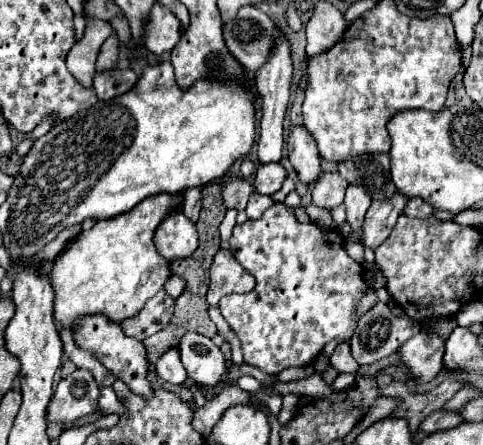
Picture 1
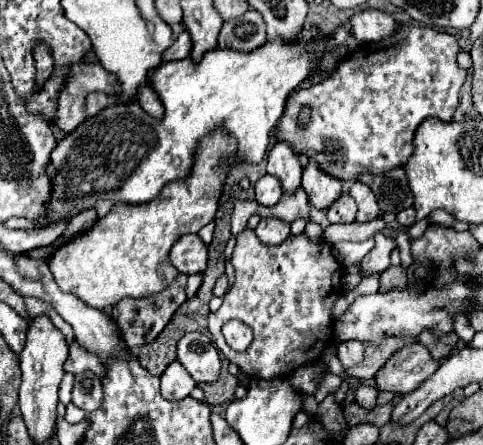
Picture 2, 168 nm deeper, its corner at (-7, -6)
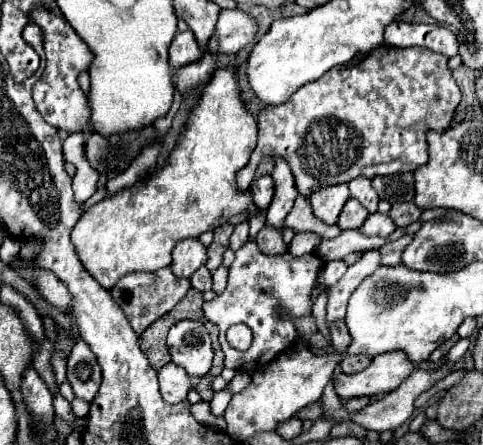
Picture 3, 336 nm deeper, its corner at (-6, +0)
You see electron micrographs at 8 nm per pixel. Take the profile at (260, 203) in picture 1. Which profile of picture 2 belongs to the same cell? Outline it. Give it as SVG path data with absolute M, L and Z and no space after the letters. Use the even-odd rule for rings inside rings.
M262 218L262 222L256 228L256 236L260 238L260 242L268 246L276 246L290 236L290 224L278 218Z

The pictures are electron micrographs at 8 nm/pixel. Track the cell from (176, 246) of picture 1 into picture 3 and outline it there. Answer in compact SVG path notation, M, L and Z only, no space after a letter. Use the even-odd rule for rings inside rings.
M185 238L175 244L171 270L175 272L177 278L189 278L205 262L207 262L207 248L197 238Z

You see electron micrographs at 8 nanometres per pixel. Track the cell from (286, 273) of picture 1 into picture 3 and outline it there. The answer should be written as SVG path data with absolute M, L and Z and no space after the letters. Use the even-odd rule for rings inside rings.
M251 238L243 244L243 248L235 252L235 262L229 266L227 288L217 298L203 304L205 316L219 326L219 342L227 368L233 368L237 372L251 372L259 366L269 364L277 354L297 344L299 332L293 326L293 318L311 314L311 294L321 268L323 260L317 254L293 256L291 252L283 252L269 256L263 254ZM279 310L285 312L285 316L281 316ZM237 322L243 322L253 330L253 344L249 352L239 352L225 340L227 328Z

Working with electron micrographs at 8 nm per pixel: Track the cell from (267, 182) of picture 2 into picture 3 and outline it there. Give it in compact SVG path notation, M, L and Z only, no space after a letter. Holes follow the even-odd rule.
M269 174L259 176L253 184L251 184L251 196L253 202L257 204L257 208L269 208L271 200L273 200L273 180Z

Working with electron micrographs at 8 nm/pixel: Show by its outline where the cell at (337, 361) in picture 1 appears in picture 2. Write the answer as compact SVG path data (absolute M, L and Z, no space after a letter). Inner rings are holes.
M356 340L342 342L338 346L338 358L340 358L340 362L342 362L344 368L356 366L364 358L364 344L362 342L356 342Z

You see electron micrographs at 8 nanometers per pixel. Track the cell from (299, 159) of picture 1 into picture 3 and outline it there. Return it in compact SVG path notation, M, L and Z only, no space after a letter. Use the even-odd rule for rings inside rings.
M347 184L337 186L325 186L315 188L309 196L313 212L317 218L321 218L327 224L337 224L337 216L343 208L343 204L349 200L349 188Z

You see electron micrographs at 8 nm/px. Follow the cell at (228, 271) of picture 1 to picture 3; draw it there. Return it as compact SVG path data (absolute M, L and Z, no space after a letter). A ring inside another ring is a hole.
M219 266L213 274L213 290L219 294L227 284L227 268L225 266Z

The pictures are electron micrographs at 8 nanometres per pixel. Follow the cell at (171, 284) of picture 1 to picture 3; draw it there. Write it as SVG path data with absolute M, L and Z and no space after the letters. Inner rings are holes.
M201 266L201 268L189 278L189 282L191 282L193 288L205 292L205 290L211 290L212 288L212 275L209 274L209 270L207 270L205 266Z

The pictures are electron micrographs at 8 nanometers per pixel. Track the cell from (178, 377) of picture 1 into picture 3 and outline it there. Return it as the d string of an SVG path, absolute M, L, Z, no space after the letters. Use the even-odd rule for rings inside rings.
M175 362L165 364L159 370L159 384L161 384L161 396L167 404L179 404L187 398L187 392L191 390L191 380L183 368L179 368Z

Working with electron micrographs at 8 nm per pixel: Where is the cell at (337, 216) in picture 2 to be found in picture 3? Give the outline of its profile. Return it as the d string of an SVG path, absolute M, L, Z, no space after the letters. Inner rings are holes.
M349 198L347 204L343 206L341 214L339 214L339 220L337 220L337 226L341 230L347 230L347 228L359 228L365 218L369 216L369 212L355 200L355 198Z

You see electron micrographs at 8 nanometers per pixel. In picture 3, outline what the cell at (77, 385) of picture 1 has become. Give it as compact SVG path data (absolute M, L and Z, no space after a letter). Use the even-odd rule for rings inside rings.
M77 338L77 344L67 358L67 380L71 382L75 396L85 402L91 402L99 390L101 368L81 338Z

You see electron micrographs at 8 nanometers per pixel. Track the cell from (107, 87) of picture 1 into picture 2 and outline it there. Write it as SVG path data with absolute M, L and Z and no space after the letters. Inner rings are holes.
M80 60L76 66L68 68L68 86L60 90L54 126L58 126L64 134L76 130L87 117L86 94L94 90L114 96L120 90L120 84L114 74L108 74L96 62Z

